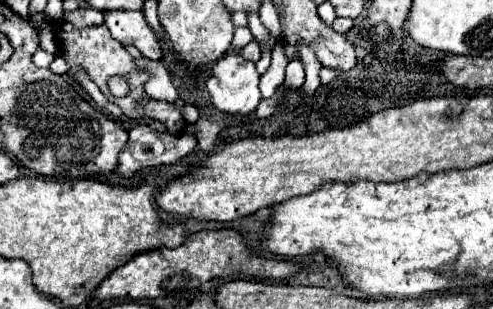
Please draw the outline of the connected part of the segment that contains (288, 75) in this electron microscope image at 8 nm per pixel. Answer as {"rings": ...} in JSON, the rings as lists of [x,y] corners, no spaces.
{"rings":[[[300,60],[289,62],[285,71],[283,87],[286,89],[298,89],[305,81],[304,66]]]}

